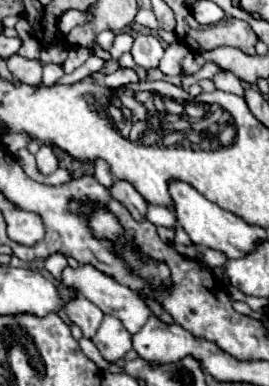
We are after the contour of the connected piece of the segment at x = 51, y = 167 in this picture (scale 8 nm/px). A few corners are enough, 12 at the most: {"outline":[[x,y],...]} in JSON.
{"outline":[[48,145],[36,153],[38,171],[52,175],[58,159]]}

